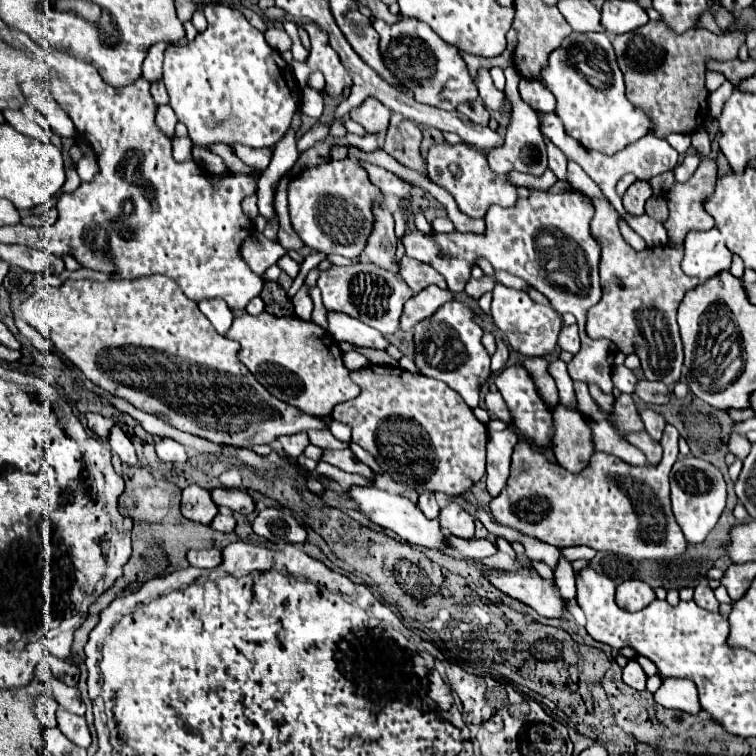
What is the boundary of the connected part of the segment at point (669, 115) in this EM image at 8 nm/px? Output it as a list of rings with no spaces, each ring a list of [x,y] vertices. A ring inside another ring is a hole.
[[[648,21],[630,33],[610,39],[618,57],[618,67],[624,73],[628,101],[648,113],[648,119],[654,123],[650,133],[666,139],[672,133],[690,135],[704,123],[704,119],[708,119],[710,93],[704,85],[706,63],[708,59],[736,59],[740,46],[746,41],[746,33],[734,29],[716,35],[708,29],[690,29],[684,35],[676,35],[670,33],[662,21]]]

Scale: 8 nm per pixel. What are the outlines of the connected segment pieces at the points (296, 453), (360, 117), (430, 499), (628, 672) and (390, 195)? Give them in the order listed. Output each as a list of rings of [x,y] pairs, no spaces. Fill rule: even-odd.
[[[296,433],[296,435],[292,435],[292,437],[278,437],[278,441],[280,441],[282,449],[284,449],[290,457],[300,457],[302,451],[304,451],[304,447],[310,443],[306,433]]]
[[[366,99],[360,107],[350,111],[350,117],[360,123],[368,133],[382,133],[390,121],[390,109],[376,99]]]
[[[422,493],[420,499],[418,499],[418,507],[420,507],[420,511],[422,511],[428,519],[436,519],[438,513],[440,513],[440,507],[438,507],[438,503],[436,503],[434,493]]]
[[[630,659],[626,663],[626,667],[622,669],[622,679],[626,681],[626,685],[630,685],[630,687],[634,687],[638,691],[646,689],[646,675],[644,675],[642,667],[634,659]]]
[[[364,163],[364,167],[366,167],[372,183],[376,183],[384,191],[388,209],[392,213],[396,211],[402,197],[408,197],[414,185],[410,185],[404,179],[396,177],[394,173],[370,163]]]

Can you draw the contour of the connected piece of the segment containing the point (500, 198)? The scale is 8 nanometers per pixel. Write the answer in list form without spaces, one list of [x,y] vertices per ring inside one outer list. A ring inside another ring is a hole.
[[[466,143],[434,145],[428,151],[426,163],[428,163],[428,177],[436,185],[444,187],[458,203],[458,209],[468,217],[474,217],[474,219],[484,217],[488,207],[494,203],[500,207],[516,203],[516,187],[506,181],[506,175],[498,175],[490,171],[486,157],[478,149],[472,149]]]

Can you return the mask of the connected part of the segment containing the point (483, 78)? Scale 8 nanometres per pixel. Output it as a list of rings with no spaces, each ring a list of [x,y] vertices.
[[[482,69],[478,73],[478,79],[476,79],[476,85],[478,85],[478,93],[480,93],[480,99],[486,107],[490,107],[492,111],[498,111],[500,105],[504,105],[504,93],[498,91],[492,83],[492,77],[486,69]]]

